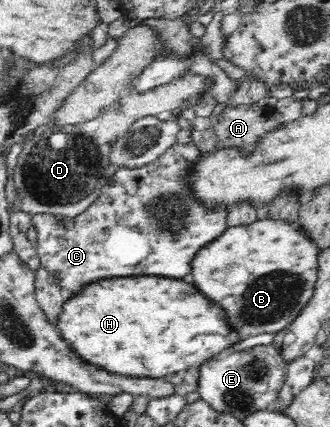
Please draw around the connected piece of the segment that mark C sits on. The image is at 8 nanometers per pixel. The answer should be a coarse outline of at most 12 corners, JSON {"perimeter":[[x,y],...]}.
{"perimeter":[[176,143],[110,173],[76,217],[31,217],[76,297],[108,277],[186,277],[231,207],[194,194]]}

